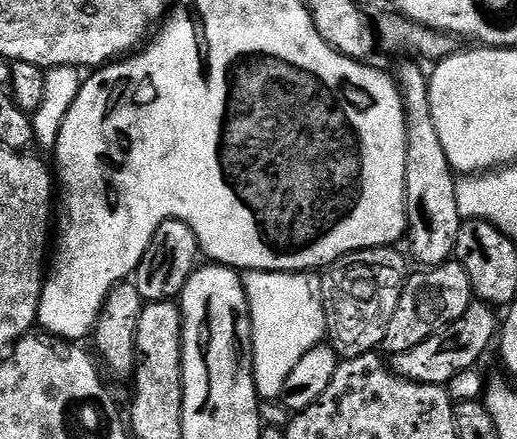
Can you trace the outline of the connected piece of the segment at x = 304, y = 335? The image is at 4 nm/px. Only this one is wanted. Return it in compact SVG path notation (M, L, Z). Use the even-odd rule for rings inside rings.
M247 270L242 278L250 305L250 335L254 345L254 383L259 399L281 399L284 384L304 352L327 337L322 303L322 279L314 272Z

